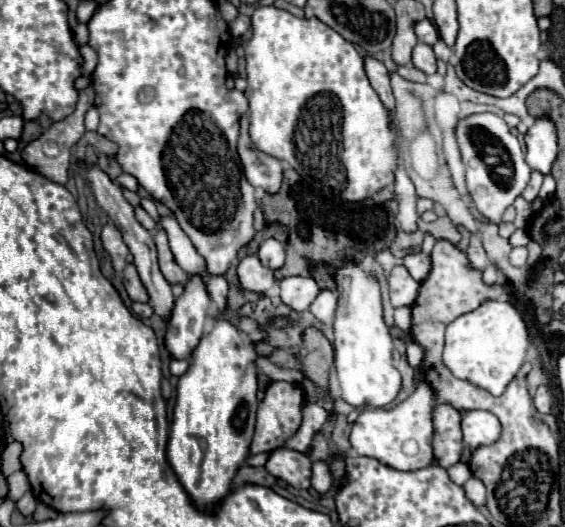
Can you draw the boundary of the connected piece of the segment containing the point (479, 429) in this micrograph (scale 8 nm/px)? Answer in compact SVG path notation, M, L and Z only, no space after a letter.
M467 411L463 415L463 441L471 449L491 445L501 435L499 419L489 411Z

